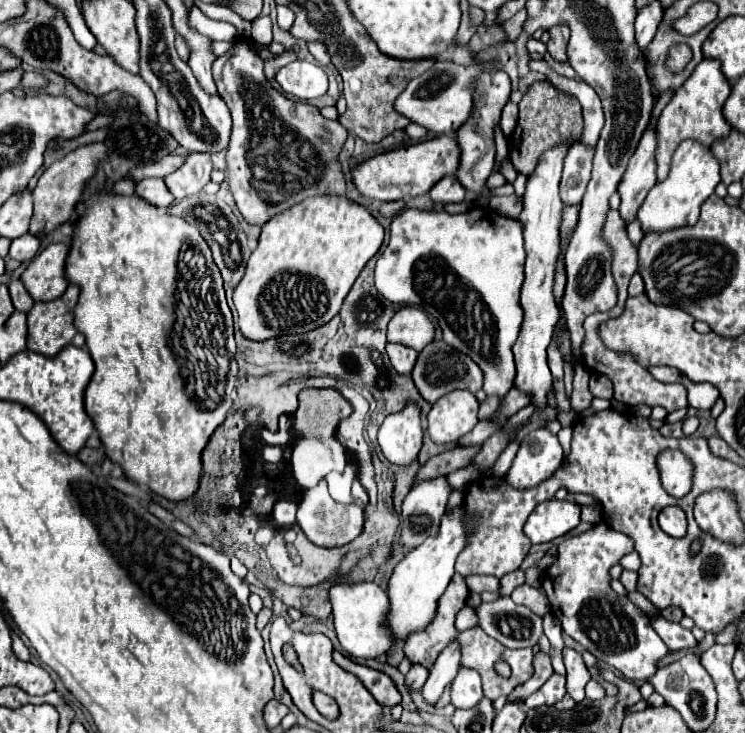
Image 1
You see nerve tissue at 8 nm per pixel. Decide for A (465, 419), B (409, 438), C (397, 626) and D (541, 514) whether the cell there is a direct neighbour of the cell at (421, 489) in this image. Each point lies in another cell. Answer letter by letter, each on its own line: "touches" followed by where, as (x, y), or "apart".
A: apart
B: apart
C: touches (429, 537)
D: apart

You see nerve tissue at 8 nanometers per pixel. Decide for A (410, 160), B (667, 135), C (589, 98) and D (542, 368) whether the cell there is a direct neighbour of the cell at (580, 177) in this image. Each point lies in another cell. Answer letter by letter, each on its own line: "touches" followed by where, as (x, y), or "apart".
A: apart
B: apart
C: touches (586, 144)
D: touches (560, 177)

